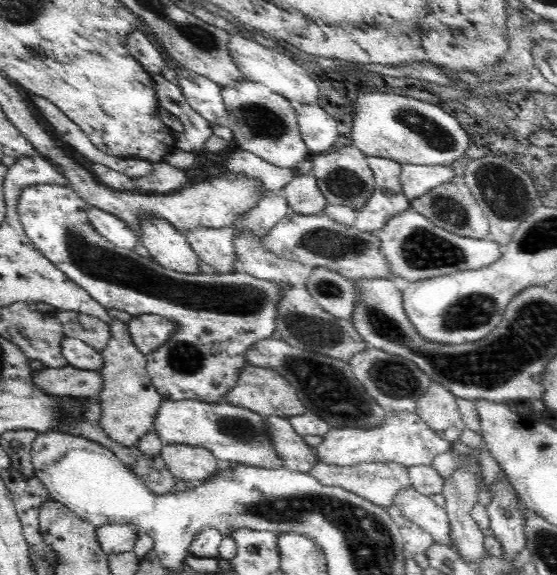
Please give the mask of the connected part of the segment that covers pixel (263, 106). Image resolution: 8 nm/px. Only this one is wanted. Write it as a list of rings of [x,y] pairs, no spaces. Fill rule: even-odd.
[[[245,79],[223,86],[221,94],[227,109],[228,125],[239,149],[251,152],[274,166],[299,168],[310,153],[301,136],[296,110],[287,97],[272,92],[265,84]]]

